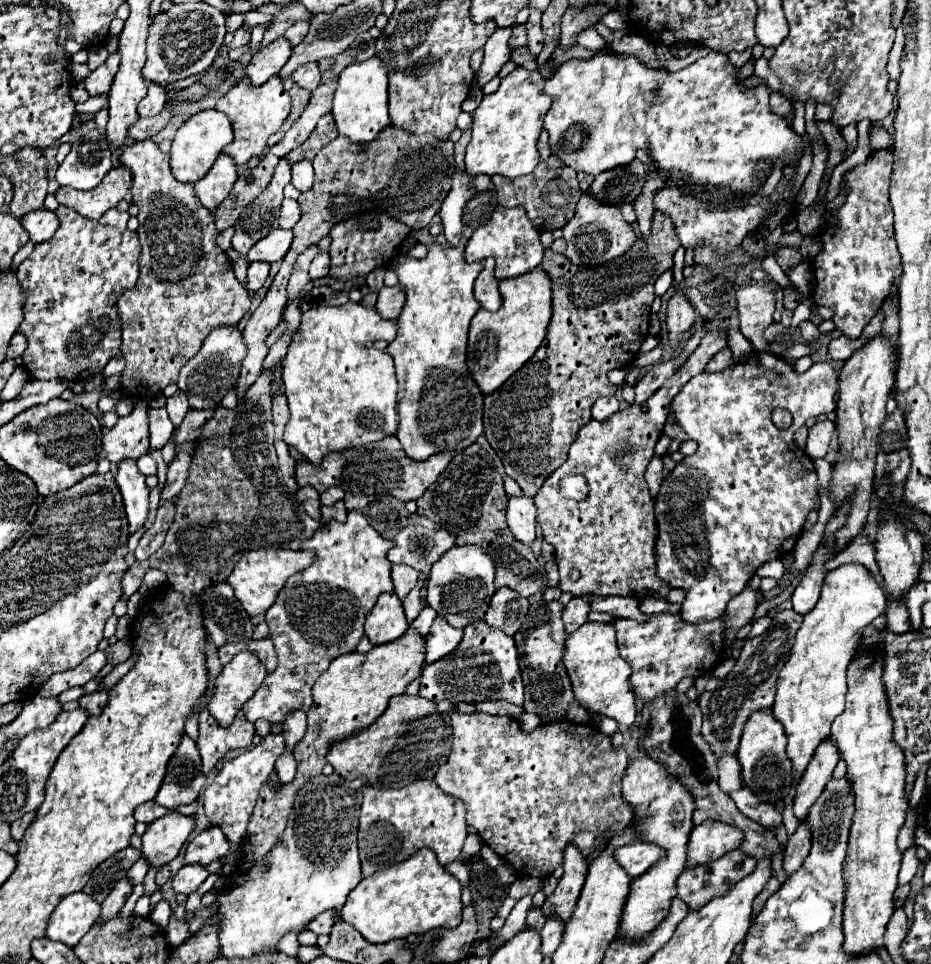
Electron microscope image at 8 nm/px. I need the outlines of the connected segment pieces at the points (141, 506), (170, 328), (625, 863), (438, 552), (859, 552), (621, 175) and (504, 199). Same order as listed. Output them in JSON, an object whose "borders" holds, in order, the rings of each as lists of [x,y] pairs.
{"borders":[[[[123,460],[119,464],[115,482],[123,494],[129,532],[135,534],[139,528],[143,528],[143,522],[149,512],[149,488],[145,484],[145,476],[139,472],[133,460]]],[[[143,140],[143,142],[133,142],[131,146],[125,146],[121,150],[121,162],[125,166],[129,166],[131,174],[133,174],[133,186],[131,186],[131,198],[133,198],[133,204],[139,206],[139,228],[137,228],[137,236],[139,236],[139,242],[141,242],[141,256],[139,256],[139,280],[137,284],[127,290],[119,300],[117,300],[117,310],[119,310],[119,318],[121,318],[121,326],[123,326],[123,344],[121,344],[121,354],[125,358],[125,370],[121,374],[121,392],[131,396],[131,398],[153,398],[157,394],[161,394],[165,390],[165,386],[169,384],[175,384],[177,378],[179,378],[179,370],[187,364],[189,358],[195,356],[195,352],[201,348],[205,336],[213,330],[213,328],[219,328],[219,326],[237,326],[237,322],[245,316],[245,312],[249,310],[249,290],[237,282],[235,274],[233,274],[233,264],[231,260],[227,258],[227,254],[215,244],[215,238],[219,234],[219,230],[215,228],[215,220],[213,220],[213,214],[201,206],[201,202],[197,200],[195,192],[193,192],[193,184],[185,184],[185,182],[179,182],[171,176],[171,170],[169,170],[169,156],[163,154],[159,150],[159,146],[153,142],[153,140]]],[[[637,842],[637,844],[631,844],[631,846],[623,846],[615,854],[617,862],[625,868],[625,872],[631,878],[641,876],[653,864],[661,862],[663,856],[665,856],[665,850],[657,848],[655,844],[649,844],[649,842]]],[[[407,526],[395,536],[395,548],[387,552],[393,564],[407,564],[417,572],[429,574],[433,562],[437,562],[451,546],[455,536],[447,530],[427,530],[423,526]]],[[[859,536],[855,538],[843,552],[835,554],[829,562],[827,562],[827,570],[835,570],[837,566],[841,564],[849,564],[849,562],[859,562],[863,564],[865,568],[869,568],[869,572],[875,576],[875,580],[881,584],[883,588],[883,578],[879,574],[879,568],[875,564],[875,554],[873,554],[873,546],[871,546],[871,540],[867,540],[865,536]]],[[[633,160],[631,164],[625,164],[595,176],[587,192],[595,200],[601,200],[603,204],[623,206],[641,194],[643,174],[645,174],[643,164],[639,160]]],[[[549,156],[547,160],[539,162],[537,168],[531,172],[533,178],[503,178],[503,176],[493,176],[493,184],[497,188],[497,198],[501,206],[513,208],[513,206],[523,206],[527,210],[529,220],[533,222],[533,226],[543,232],[543,230],[555,230],[555,228],[563,228],[573,212],[575,206],[581,198],[581,190],[579,190],[579,182],[575,176],[575,170],[567,168],[557,156]]]]}

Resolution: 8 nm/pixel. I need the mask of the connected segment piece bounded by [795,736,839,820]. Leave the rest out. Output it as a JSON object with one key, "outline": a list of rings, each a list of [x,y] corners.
{"outline":[[[825,738],[817,752],[813,754],[799,786],[797,786],[797,796],[795,796],[795,816],[803,820],[807,816],[809,806],[813,800],[817,800],[825,788],[825,784],[831,780],[831,774],[839,762],[839,752],[837,744],[833,744],[833,738]]]}

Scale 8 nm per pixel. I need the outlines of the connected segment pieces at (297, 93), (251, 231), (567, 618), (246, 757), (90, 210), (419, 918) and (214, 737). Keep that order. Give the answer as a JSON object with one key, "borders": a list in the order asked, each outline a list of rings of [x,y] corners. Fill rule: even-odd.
{"borders":[[[[287,78],[287,80],[285,80],[285,90],[287,90],[287,92],[289,92],[289,96],[291,96],[291,112],[289,112],[289,116],[287,116],[287,120],[285,120],[280,130],[269,137],[269,147],[274,146],[274,144],[278,142],[279,138],[283,137],[284,133],[291,128],[295,120],[301,116],[301,112],[303,112],[303,110],[305,110],[305,106],[307,106],[307,100],[309,100],[309,96],[311,96],[307,90],[299,88],[291,78]]],[[[281,160],[273,172],[267,190],[243,208],[235,224],[233,248],[237,252],[247,254],[251,246],[255,246],[261,238],[265,238],[271,230],[279,226],[277,218],[283,202],[283,188],[289,182],[291,182],[291,166],[285,160]]],[[[573,598],[565,608],[563,608],[563,622],[565,622],[565,632],[571,634],[575,632],[581,624],[587,622],[587,614],[591,612],[589,602],[583,598]]],[[[267,734],[263,738],[261,744],[241,752],[237,758],[229,760],[223,764],[221,772],[215,776],[215,780],[207,786],[205,796],[203,796],[203,806],[205,806],[205,814],[211,820],[211,824],[221,826],[223,834],[227,836],[227,840],[231,842],[231,850],[225,856],[225,872],[233,868],[235,860],[241,854],[241,838],[245,836],[245,828],[247,828],[247,820],[253,814],[253,806],[259,794],[261,784],[271,776],[275,760],[279,758],[279,754],[285,748],[285,740],[281,734]]],[[[113,168],[101,184],[89,192],[73,190],[73,188],[59,188],[55,192],[55,198],[59,204],[75,208],[81,216],[97,220],[101,218],[109,208],[117,206],[119,200],[127,196],[127,190],[131,186],[131,174],[125,168]]],[[[421,848],[411,858],[363,878],[341,908],[341,918],[355,926],[371,944],[383,944],[409,934],[423,934],[433,928],[455,928],[461,922],[461,882],[435,858],[435,852]]],[[[201,710],[197,750],[203,760],[203,772],[209,774],[229,750],[249,748],[253,744],[253,736],[255,736],[255,726],[245,720],[243,712],[235,716],[235,722],[229,728],[221,728],[207,710]]]]}

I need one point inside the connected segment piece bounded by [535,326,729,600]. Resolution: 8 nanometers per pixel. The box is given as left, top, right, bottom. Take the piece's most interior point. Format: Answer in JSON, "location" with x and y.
{"location":[609,537]}

